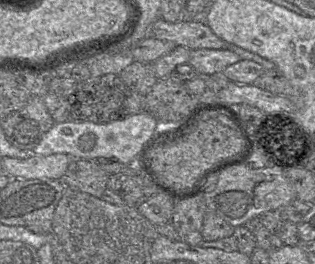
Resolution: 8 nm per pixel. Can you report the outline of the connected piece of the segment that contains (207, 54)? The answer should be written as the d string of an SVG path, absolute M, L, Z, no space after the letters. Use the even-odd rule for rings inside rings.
M197 49L191 50L188 64L198 75L221 76L228 66L241 60L239 55L228 49Z

